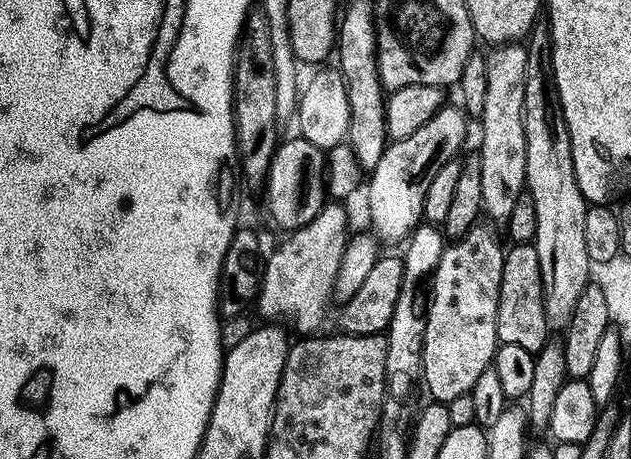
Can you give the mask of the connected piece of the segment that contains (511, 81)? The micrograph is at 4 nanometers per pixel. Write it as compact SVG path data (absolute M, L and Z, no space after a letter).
M520 43L495 46L486 55L486 63L486 96L480 116L484 127L484 142L478 152L482 167L482 201L487 218L489 215L491 222L502 225L508 221L527 184L524 109L528 51Z

